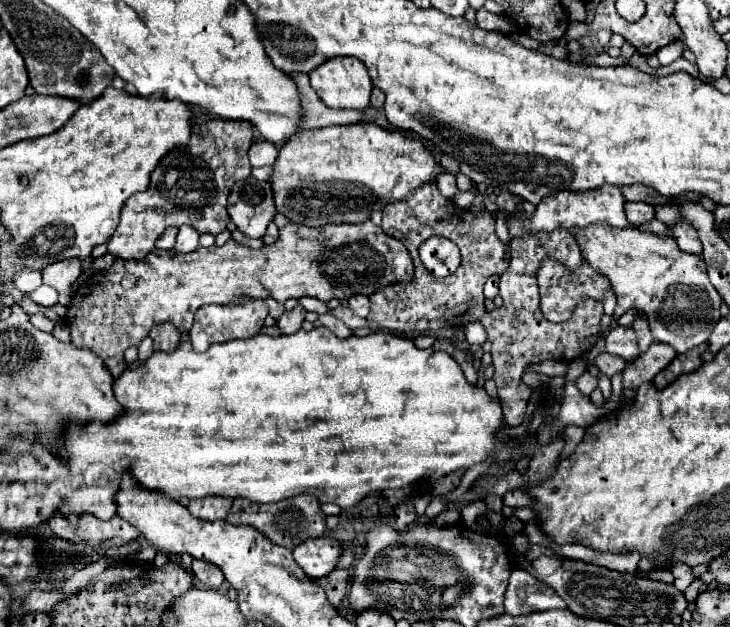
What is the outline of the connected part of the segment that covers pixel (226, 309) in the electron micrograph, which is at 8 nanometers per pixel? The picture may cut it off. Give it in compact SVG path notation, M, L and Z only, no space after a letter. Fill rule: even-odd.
M245 297L245 299L241 299L241 305L203 305L195 313L195 321L193 321L193 327L189 331L193 349L207 351L209 345L213 345L213 343L255 337L261 331L265 317L267 317L267 305L263 299Z

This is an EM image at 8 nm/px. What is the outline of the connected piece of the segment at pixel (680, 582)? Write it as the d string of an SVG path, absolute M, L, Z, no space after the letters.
M673 565L671 573L673 573L673 577L675 577L675 587L677 587L679 591L685 591L685 589L697 579L687 565Z

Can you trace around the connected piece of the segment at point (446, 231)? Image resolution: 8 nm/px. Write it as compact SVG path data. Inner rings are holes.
M427 183L407 195L407 199L399 199L383 207L383 223L381 229L399 239L409 255L413 257L415 273L411 283L391 283L391 287L381 287L371 293L371 313L369 321L389 329L389 331L439 331L447 327L463 327L465 323L479 321L485 313L483 309L483 285L491 275L499 275L509 267L507 247L495 233L497 215L493 211L481 209L479 213L471 213L459 209L451 199L441 197L435 183ZM441 235L461 249L461 267L453 275L435 278L419 261L419 245L433 237Z

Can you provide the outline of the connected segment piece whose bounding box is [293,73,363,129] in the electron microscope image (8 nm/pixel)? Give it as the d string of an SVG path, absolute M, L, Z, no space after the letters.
M293 73L293 79L299 87L305 119L301 123L303 129L317 129L329 125L351 125L363 119L361 111L345 111L345 109L329 109L317 97L317 93L309 85L309 77L305 73Z

